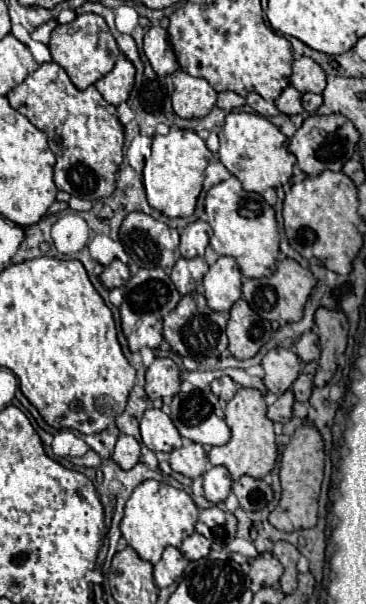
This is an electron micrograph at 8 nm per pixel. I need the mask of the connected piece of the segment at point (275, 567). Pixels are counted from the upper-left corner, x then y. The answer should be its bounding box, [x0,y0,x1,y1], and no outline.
[249,554,283,586]

